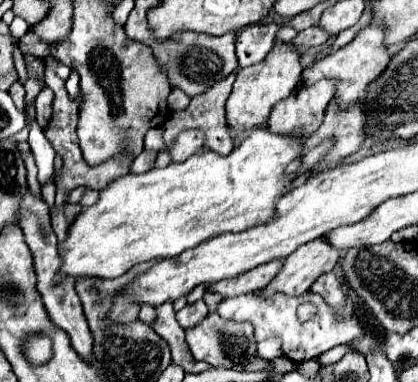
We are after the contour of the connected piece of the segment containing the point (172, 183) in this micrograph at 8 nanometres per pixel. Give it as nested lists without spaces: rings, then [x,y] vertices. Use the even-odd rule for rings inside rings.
[[[263,124],[263,126],[253,128],[251,134],[249,134],[239,146],[235,146],[229,156],[221,156],[221,154],[217,154],[217,152],[213,152],[213,150],[205,150],[205,152],[199,152],[199,154],[187,158],[187,160],[181,162],[181,164],[171,162],[171,164],[165,166],[165,168],[153,168],[153,170],[143,172],[143,174],[127,174],[127,176],[123,176],[123,178],[113,180],[113,182],[109,184],[109,188],[101,190],[101,196],[99,196],[99,202],[97,202],[97,204],[93,204],[93,206],[87,208],[87,210],[83,208],[83,212],[75,218],[73,228],[69,230],[69,238],[67,238],[63,244],[59,244],[59,254],[61,254],[61,258],[63,258],[61,274],[63,274],[63,276],[69,274],[69,276],[73,276],[73,278],[77,278],[77,276],[117,278],[117,276],[125,274],[127,270],[131,270],[131,268],[133,268],[135,264],[139,264],[139,262],[149,262],[149,260],[153,260],[153,258],[173,258],[173,256],[185,252],[185,250],[189,250],[189,248],[193,248],[193,246],[197,246],[197,244],[201,244],[203,240],[221,234],[221,232],[243,232],[243,230],[247,230],[247,228],[251,228],[251,226],[255,226],[255,224],[271,222],[273,218],[277,218],[277,214],[275,214],[275,204],[277,204],[277,200],[279,200],[281,196],[285,196],[285,194],[291,190],[293,182],[295,182],[301,174],[307,174],[313,166],[317,166],[317,162],[321,162],[323,156],[333,148],[333,140],[327,138],[327,140],[323,140],[317,148],[309,150],[309,152],[303,156],[303,154],[301,154],[301,152],[303,152],[303,144],[305,144],[305,136],[303,136],[301,132],[293,132],[293,134],[275,134],[275,132],[269,130],[267,124]],[[297,158],[301,160],[301,166],[299,166],[299,172],[297,172],[299,176],[297,176],[297,174],[295,174],[295,176],[293,176],[293,174],[287,174],[287,172],[285,172],[287,164],[291,164],[291,162],[297,160]]]

